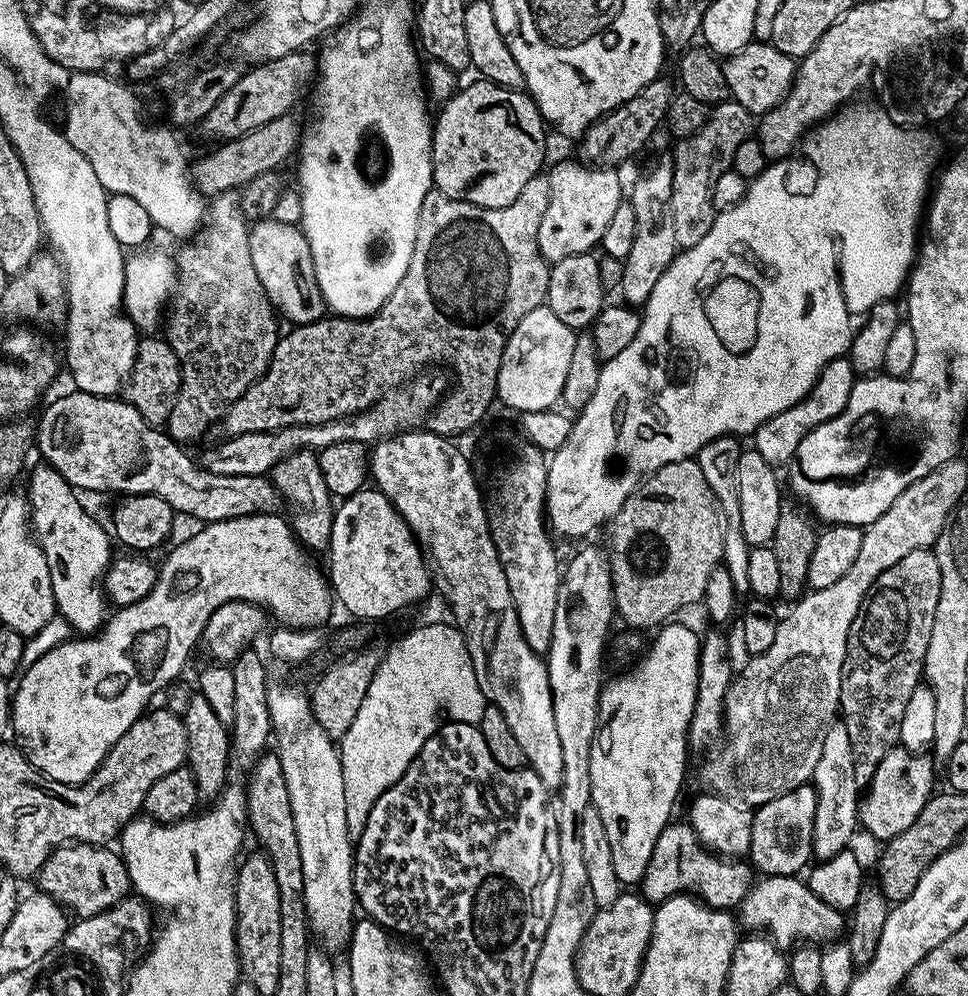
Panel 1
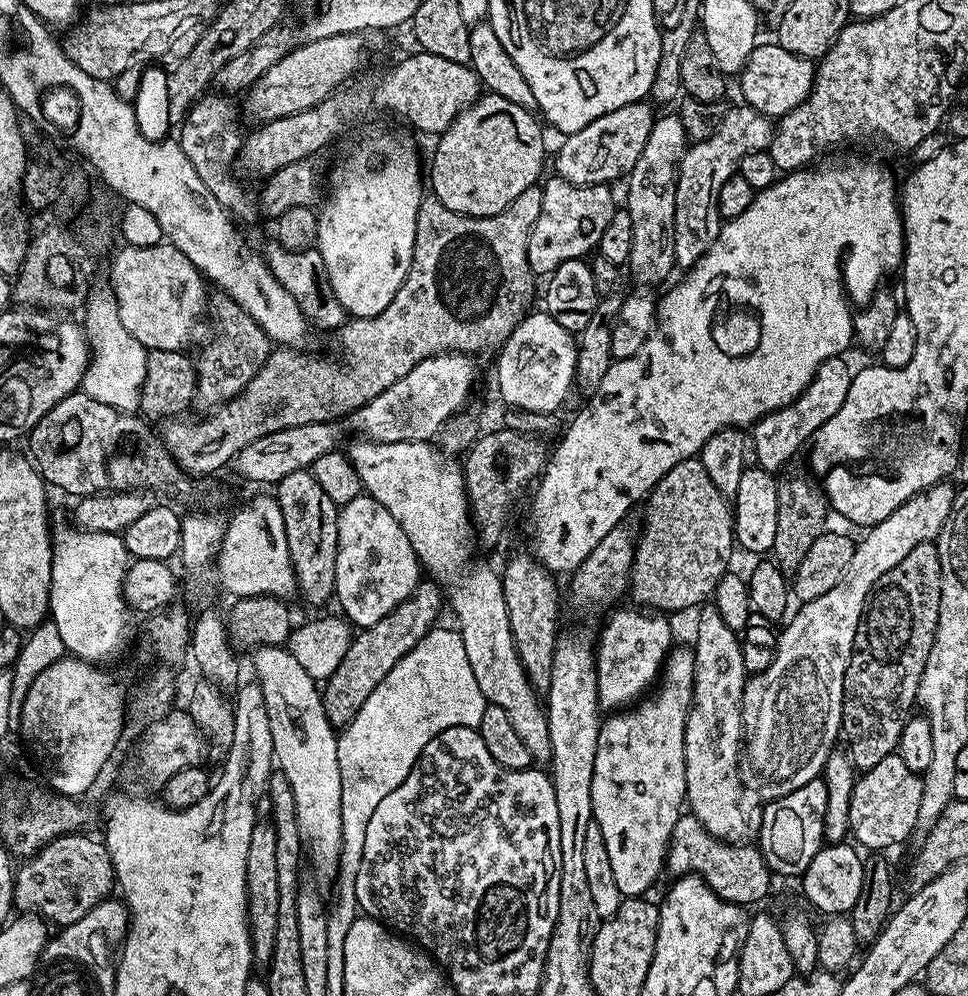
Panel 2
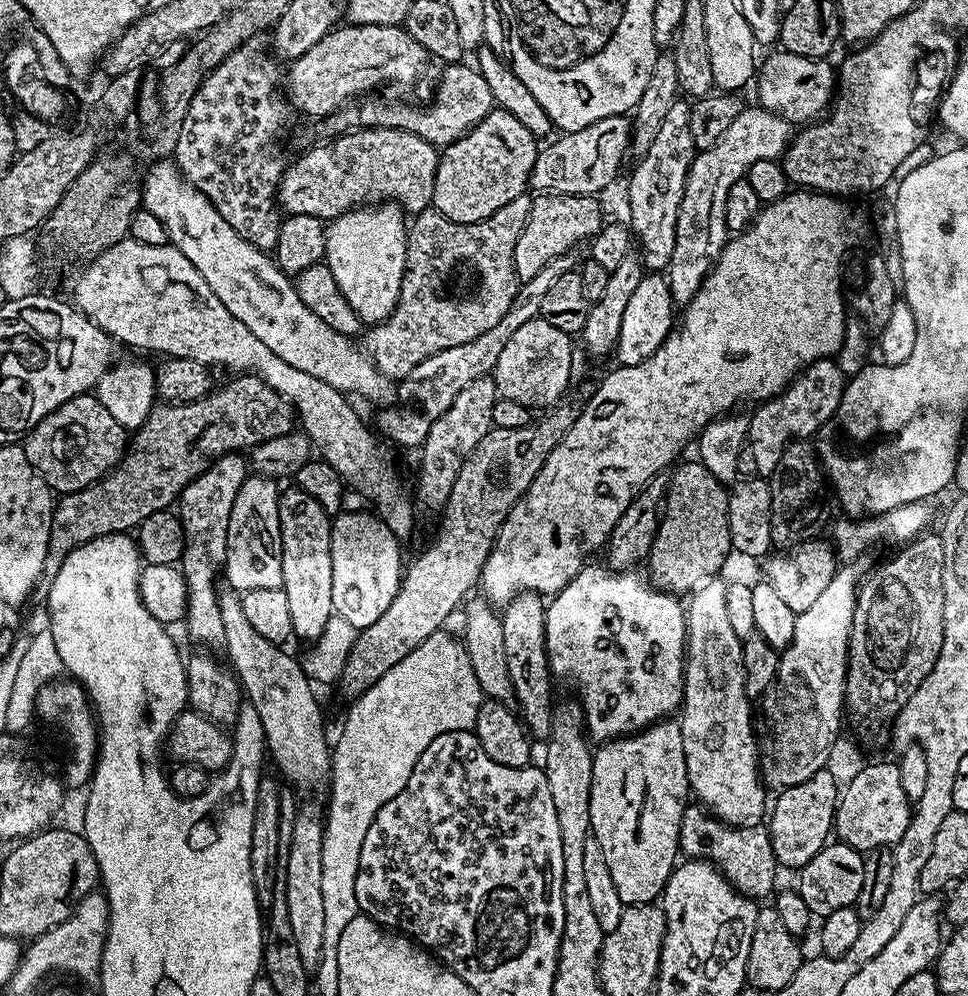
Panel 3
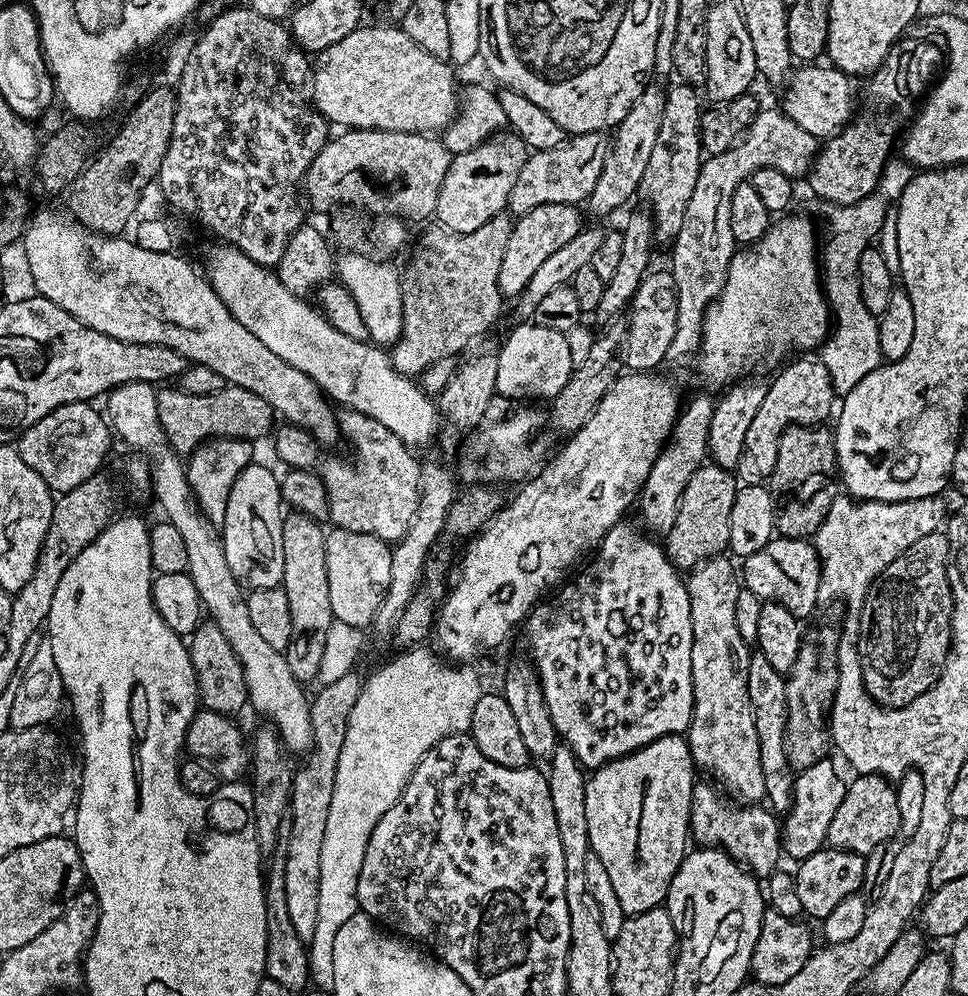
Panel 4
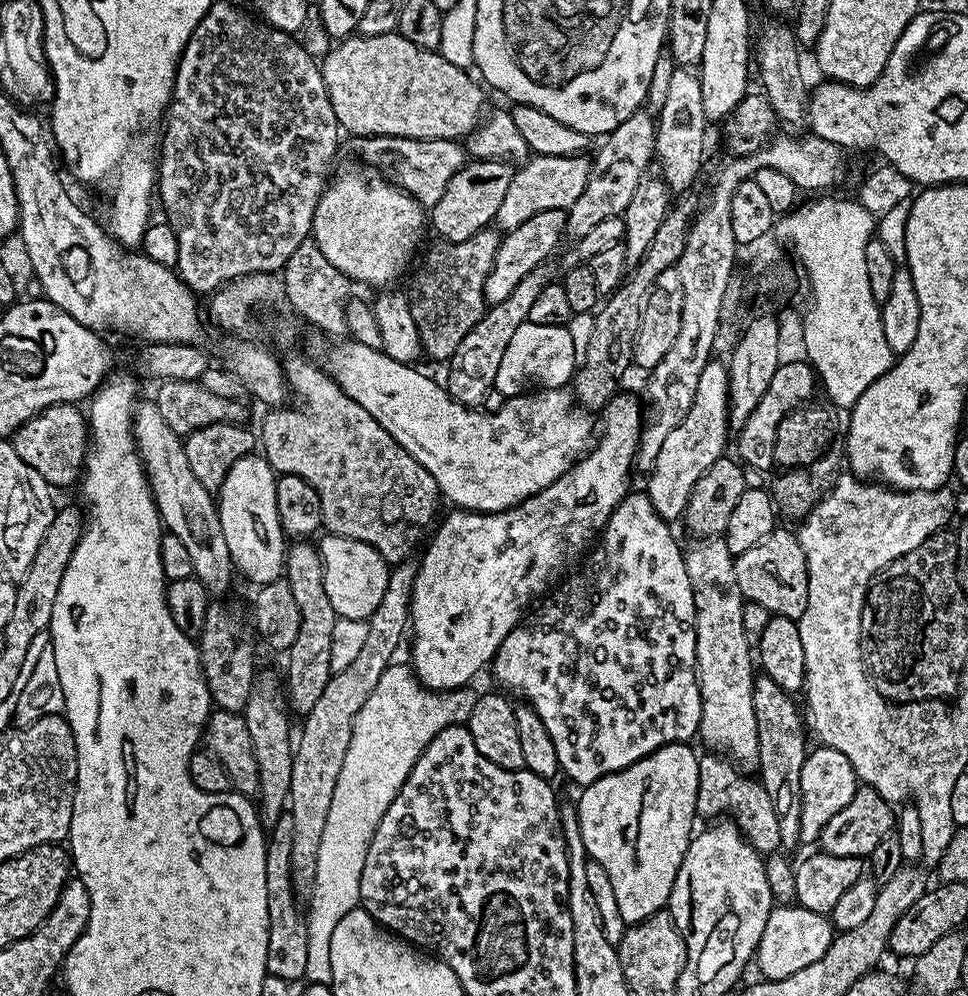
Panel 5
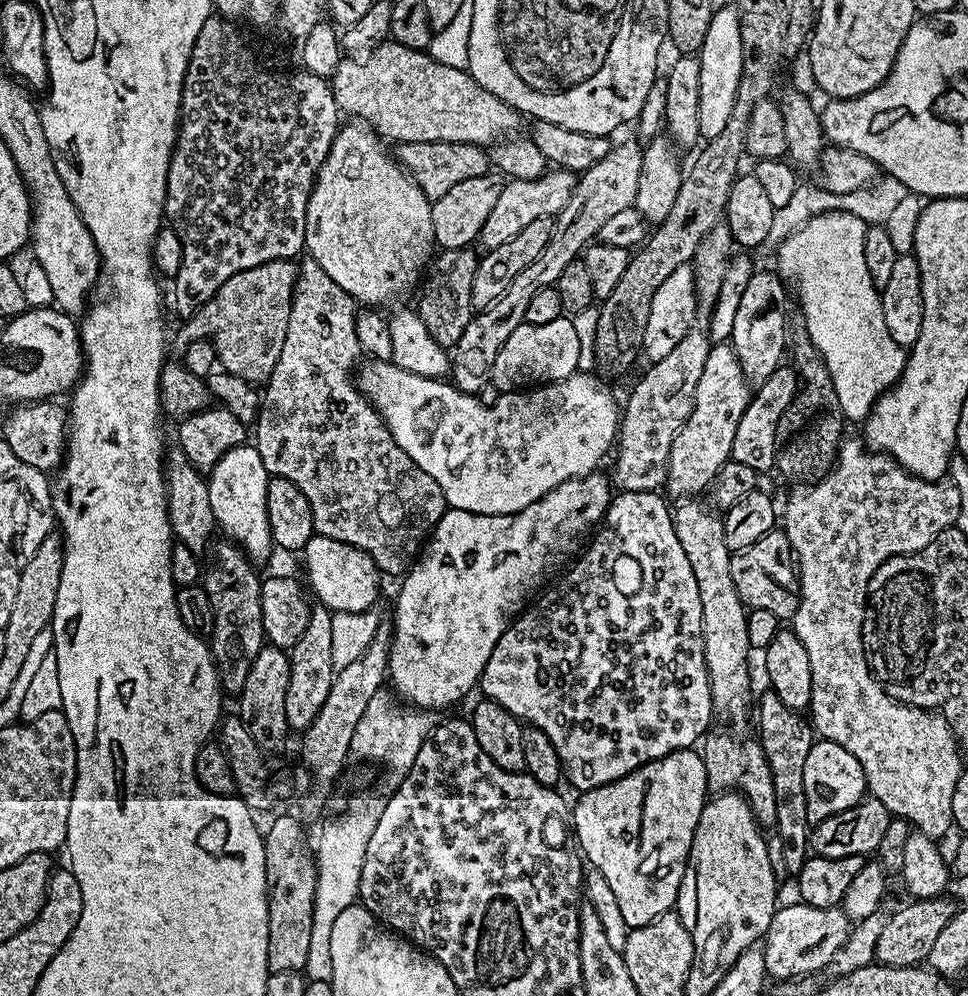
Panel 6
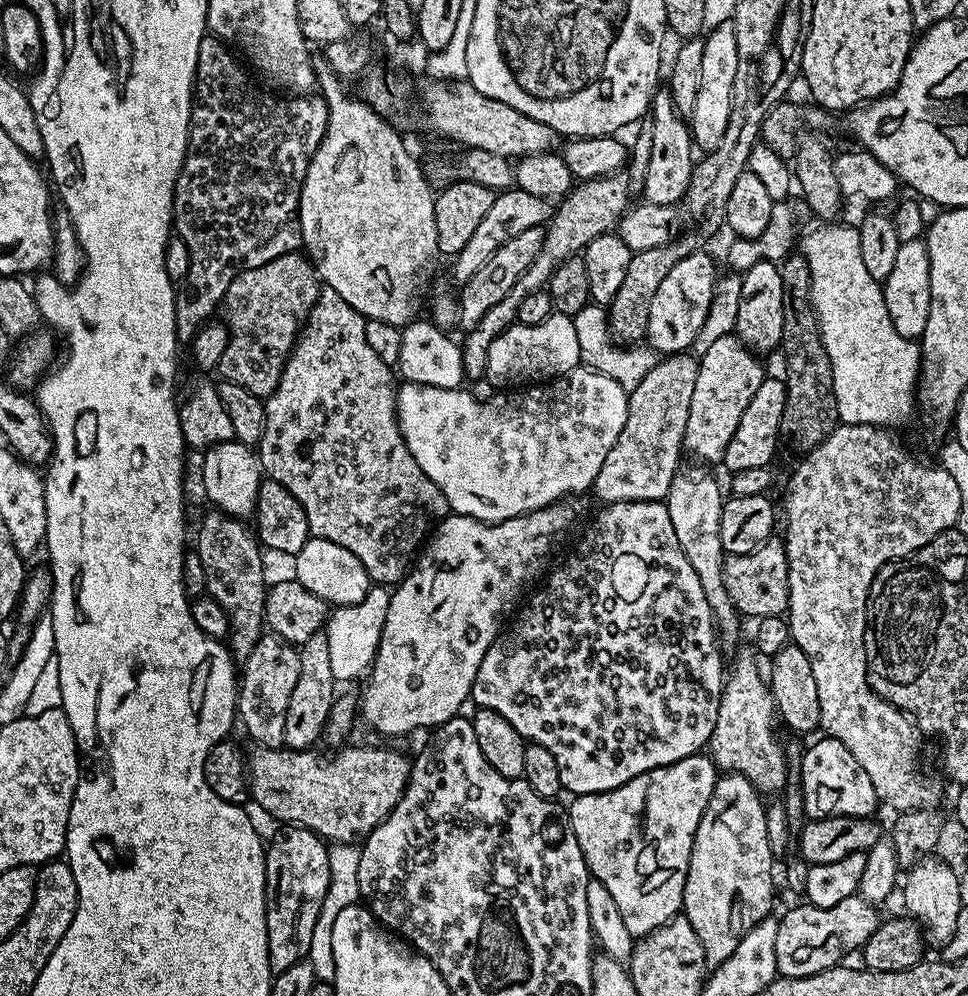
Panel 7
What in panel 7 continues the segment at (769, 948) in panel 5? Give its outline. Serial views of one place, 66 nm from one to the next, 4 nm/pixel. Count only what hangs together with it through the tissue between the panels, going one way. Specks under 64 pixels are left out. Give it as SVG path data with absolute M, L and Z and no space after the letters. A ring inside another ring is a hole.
M858 894L850 898L842 898L838 906L819 908L807 902L801 902L797 908L792 908L784 917L779 917L778 934L774 940L774 954L776 955L776 971L780 976L790 978L802 978L813 976L827 968L835 968L847 952L863 949L864 944L874 934L874 930L880 927L882 916L879 916L877 905L869 904Z

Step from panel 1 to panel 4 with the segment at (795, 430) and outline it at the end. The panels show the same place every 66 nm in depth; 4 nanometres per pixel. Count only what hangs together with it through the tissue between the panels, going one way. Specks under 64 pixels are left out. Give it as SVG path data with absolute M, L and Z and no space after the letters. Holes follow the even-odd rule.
M819 358L791 360L789 359L783 365L785 368L770 380L766 398L762 398L762 407L758 409L757 416L751 420L750 431L746 434L744 455L749 461L752 459L753 466L764 478L771 476L774 470L780 435L791 424L823 425L827 421L824 419L828 415L829 417L833 415L834 405L838 400L838 393L830 380L830 370L826 370L826 366Z

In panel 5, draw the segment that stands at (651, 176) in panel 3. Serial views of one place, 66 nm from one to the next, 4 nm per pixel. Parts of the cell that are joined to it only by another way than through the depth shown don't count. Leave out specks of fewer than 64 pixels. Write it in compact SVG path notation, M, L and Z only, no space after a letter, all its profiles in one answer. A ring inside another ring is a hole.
M677 67L671 75L666 102L656 120L655 163L660 163L658 174L669 193L684 194L700 176L704 164L704 139L708 136L710 121L702 106L700 77L691 67Z

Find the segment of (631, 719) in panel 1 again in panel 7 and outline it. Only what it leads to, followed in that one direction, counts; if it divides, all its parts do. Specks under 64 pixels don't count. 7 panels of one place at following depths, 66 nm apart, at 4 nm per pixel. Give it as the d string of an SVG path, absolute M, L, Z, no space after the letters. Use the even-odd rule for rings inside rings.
M697 754L695 756L687 756L678 762L667 764L661 768L655 768L646 774L638 774L638 778L634 778L630 782L626 782L609 792L595 792L594 794L586 794L585 796L576 796L573 799L573 804L570 804L568 808L568 820L572 823L574 838L578 838L578 846L584 855L584 861L588 867L591 879L602 882L602 886L606 886L606 890L610 890L610 898L614 898L614 906L618 906L618 914L622 914L622 922L626 922L626 930L630 930L633 938L650 935L654 930L658 930L658 926L665 924L667 920L673 920L681 909L683 909L684 887L686 886L686 878L688 877L690 854L694 846L694 834L698 830L698 822L710 802L710 794L714 790L717 779L718 769L713 764L711 755Z

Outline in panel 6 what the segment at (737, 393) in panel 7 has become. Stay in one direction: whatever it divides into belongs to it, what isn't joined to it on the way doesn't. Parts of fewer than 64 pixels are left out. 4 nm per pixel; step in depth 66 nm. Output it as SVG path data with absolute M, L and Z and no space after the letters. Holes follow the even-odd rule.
M713 343L708 349L706 366L702 366L702 378L698 378L690 418L686 418L682 430L678 430L674 438L674 446L670 446L666 485L669 497L696 498L703 488L705 491L711 485L722 466L732 459L734 433L738 431L738 422L742 422L749 399L750 385L731 343Z

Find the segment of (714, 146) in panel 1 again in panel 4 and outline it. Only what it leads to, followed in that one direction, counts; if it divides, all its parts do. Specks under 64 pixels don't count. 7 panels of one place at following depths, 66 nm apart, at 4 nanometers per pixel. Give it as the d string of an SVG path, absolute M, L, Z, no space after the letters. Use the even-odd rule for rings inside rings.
M779 107L768 108L757 112L754 122L748 131L737 140L736 145L717 156L708 156L700 165L698 183L694 185L694 194L690 194L690 202L686 205L686 218L682 218L682 230L678 230L671 245L672 265L670 271L674 278L674 286L678 290L678 326L674 330L674 342L670 342L668 360L688 360L700 351L700 339L704 337L704 315L711 304L716 303L722 286L726 282L728 267L732 255L738 251L734 233L730 230L730 197L742 183L751 181L754 170L773 168L782 170L782 174L793 178L803 177L812 167L812 161L818 151L817 137L806 134L798 122L794 122Z

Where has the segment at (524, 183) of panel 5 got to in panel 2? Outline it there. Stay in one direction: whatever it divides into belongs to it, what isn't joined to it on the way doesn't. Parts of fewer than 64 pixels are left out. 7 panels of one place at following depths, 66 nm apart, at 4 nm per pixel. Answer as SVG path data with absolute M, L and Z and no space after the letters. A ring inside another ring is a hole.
M639 100L626 106L618 106L618 110L610 110L610 114L602 114L602 118L594 118L590 126L582 126L582 130L567 133L563 137L564 145L556 152L555 175L571 184L606 184L612 180L627 177L634 170L634 162L638 162L638 154L642 154L646 142L650 138L650 130L654 126L657 113L652 112L653 105Z

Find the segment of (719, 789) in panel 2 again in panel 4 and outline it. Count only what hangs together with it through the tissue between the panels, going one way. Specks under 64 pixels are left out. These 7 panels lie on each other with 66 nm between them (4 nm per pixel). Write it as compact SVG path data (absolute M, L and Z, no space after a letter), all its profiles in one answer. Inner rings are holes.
M727 555L714 556L711 560L705 560L703 564L697 564L691 569L686 580L692 615L692 685L694 686L694 710L686 739L693 765L699 771L701 768L702 771L709 772L713 776L709 777L729 797L745 805L756 806L766 797L766 778L762 778L762 758L758 754L758 730L754 726L750 694L746 690L750 646L742 638L742 634L738 634L738 621L735 618L742 580L737 569L736 572L732 569L731 562L733 563Z

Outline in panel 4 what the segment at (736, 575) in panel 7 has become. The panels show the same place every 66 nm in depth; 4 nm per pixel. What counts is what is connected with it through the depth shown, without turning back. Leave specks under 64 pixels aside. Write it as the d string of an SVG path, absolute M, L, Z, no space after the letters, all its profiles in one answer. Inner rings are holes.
M777 535L762 550L743 557L742 584L747 591L758 594L761 602L775 601L786 606L790 614L807 618L816 608L820 595L820 555L811 539L795 540Z

